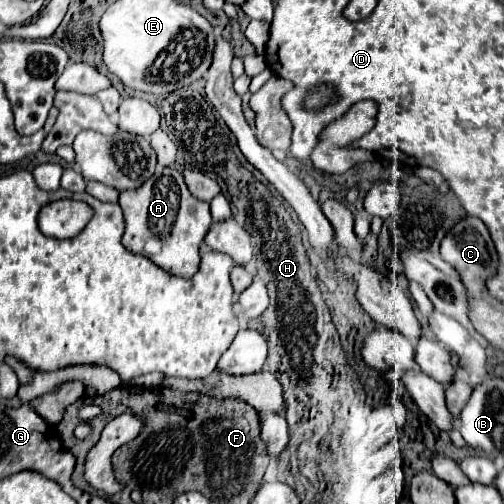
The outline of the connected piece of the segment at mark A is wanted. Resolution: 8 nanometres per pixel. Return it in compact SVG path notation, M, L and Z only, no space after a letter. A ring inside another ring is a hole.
M158 168L156 176L146 180L138 190L120 192L120 208L126 220L122 244L130 252L146 256L156 266L162 266L166 272L180 278L190 278L198 272L200 246L212 224L210 208L206 202L200 202L190 194L176 168ZM150 240L156 240L160 250L146 250Z

